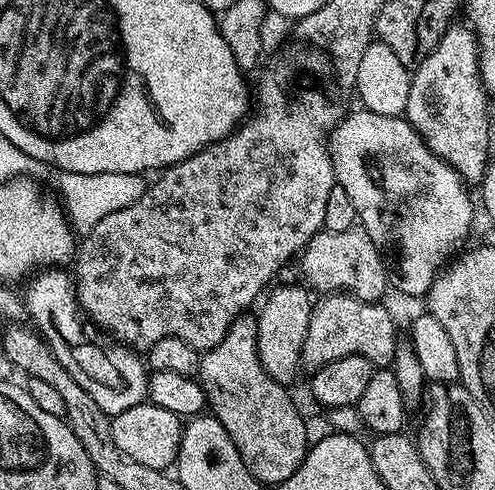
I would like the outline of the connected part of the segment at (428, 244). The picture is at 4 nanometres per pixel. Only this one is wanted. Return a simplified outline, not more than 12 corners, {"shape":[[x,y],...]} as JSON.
{"shape":[[350,110],[333,177],[405,295],[428,296],[474,196],[405,117]]}

